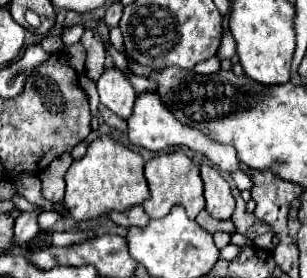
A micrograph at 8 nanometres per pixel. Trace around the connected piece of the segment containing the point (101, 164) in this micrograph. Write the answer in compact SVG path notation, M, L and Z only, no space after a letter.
M109 134L95 138L83 158L73 160L65 174L65 204L75 220L89 220L107 214L107 210L129 210L149 198L147 180L143 176L143 164L139 152L133 152L117 144Z

